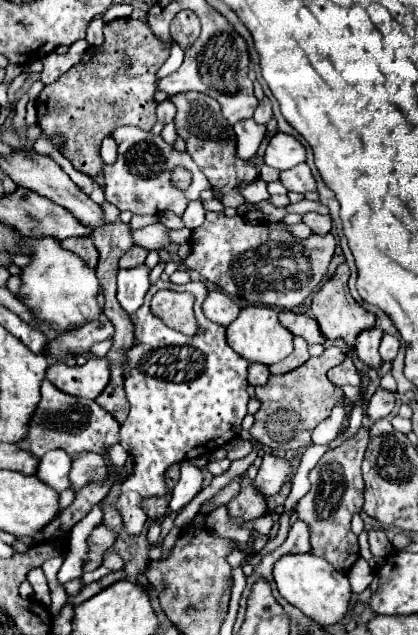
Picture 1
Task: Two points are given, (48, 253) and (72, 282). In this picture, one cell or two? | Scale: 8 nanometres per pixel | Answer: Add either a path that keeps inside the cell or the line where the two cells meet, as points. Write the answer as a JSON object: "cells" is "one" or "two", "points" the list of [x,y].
{"cells":"one","points":[[59,269]]}

